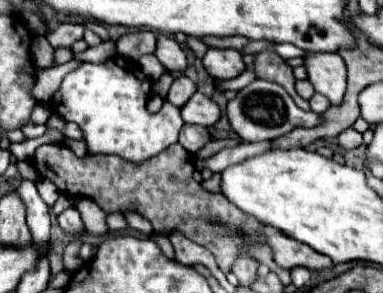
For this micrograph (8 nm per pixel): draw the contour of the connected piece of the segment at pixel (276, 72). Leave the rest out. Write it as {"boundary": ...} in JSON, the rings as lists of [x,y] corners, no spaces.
{"boundary":[[[262,51],[256,55],[256,61],[254,61],[254,71],[258,75],[258,79],[266,79],[266,81],[274,81],[278,85],[282,85],[290,97],[294,99],[294,103],[300,107],[300,109],[306,109],[308,111],[308,101],[304,101],[296,91],[294,91],[294,75],[292,75],[292,67],[284,63],[282,57],[278,57],[274,51]]]}

